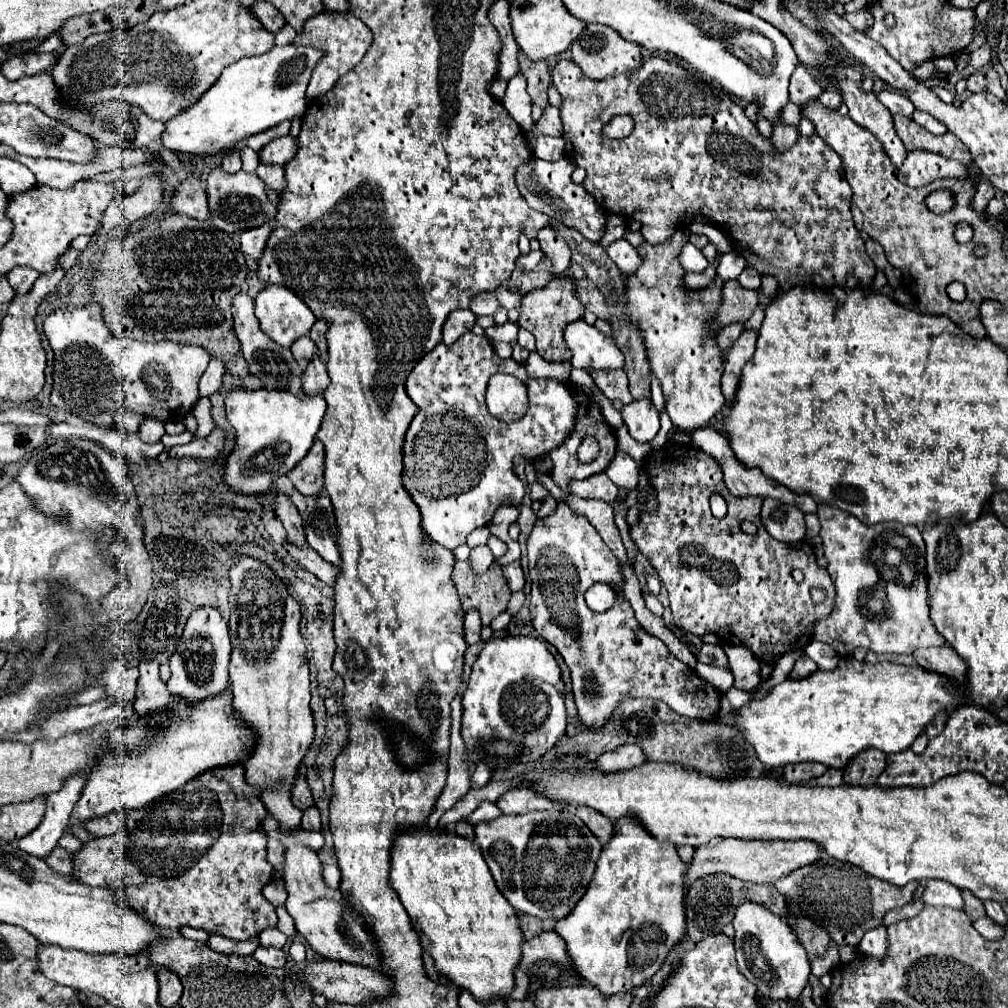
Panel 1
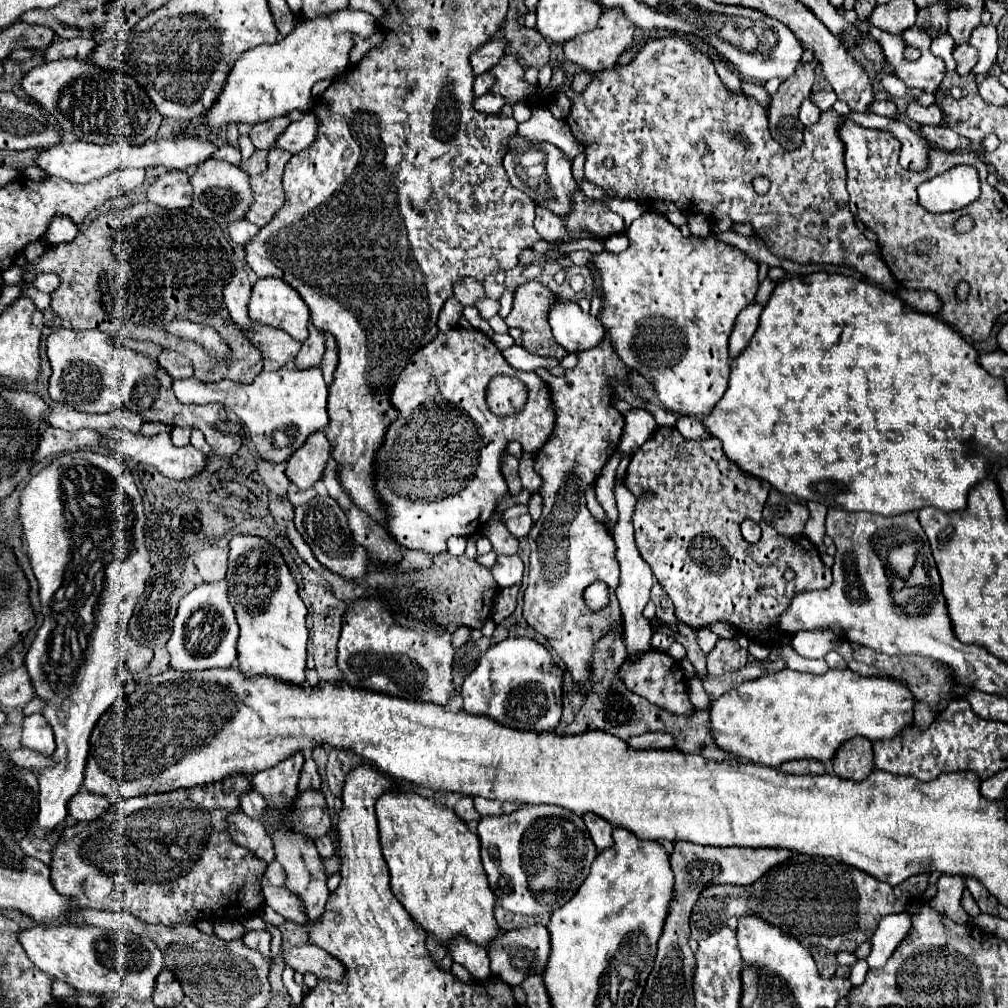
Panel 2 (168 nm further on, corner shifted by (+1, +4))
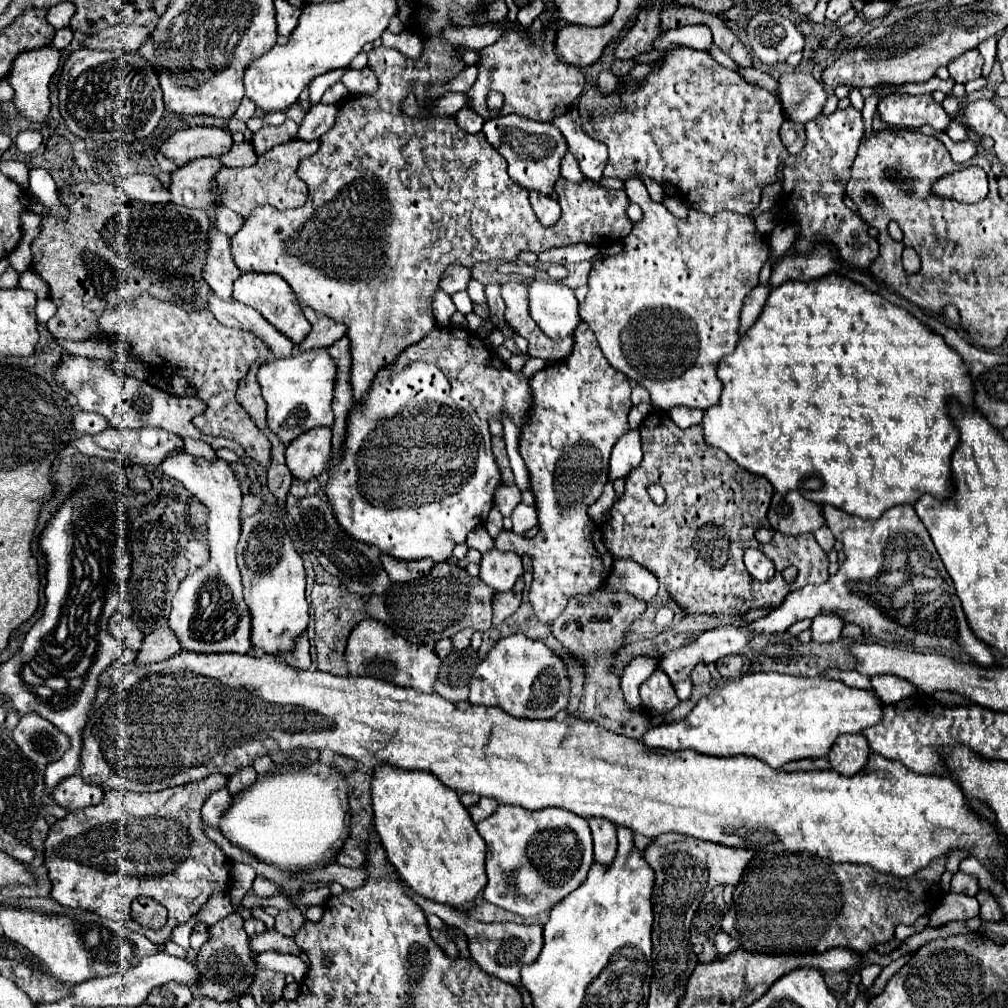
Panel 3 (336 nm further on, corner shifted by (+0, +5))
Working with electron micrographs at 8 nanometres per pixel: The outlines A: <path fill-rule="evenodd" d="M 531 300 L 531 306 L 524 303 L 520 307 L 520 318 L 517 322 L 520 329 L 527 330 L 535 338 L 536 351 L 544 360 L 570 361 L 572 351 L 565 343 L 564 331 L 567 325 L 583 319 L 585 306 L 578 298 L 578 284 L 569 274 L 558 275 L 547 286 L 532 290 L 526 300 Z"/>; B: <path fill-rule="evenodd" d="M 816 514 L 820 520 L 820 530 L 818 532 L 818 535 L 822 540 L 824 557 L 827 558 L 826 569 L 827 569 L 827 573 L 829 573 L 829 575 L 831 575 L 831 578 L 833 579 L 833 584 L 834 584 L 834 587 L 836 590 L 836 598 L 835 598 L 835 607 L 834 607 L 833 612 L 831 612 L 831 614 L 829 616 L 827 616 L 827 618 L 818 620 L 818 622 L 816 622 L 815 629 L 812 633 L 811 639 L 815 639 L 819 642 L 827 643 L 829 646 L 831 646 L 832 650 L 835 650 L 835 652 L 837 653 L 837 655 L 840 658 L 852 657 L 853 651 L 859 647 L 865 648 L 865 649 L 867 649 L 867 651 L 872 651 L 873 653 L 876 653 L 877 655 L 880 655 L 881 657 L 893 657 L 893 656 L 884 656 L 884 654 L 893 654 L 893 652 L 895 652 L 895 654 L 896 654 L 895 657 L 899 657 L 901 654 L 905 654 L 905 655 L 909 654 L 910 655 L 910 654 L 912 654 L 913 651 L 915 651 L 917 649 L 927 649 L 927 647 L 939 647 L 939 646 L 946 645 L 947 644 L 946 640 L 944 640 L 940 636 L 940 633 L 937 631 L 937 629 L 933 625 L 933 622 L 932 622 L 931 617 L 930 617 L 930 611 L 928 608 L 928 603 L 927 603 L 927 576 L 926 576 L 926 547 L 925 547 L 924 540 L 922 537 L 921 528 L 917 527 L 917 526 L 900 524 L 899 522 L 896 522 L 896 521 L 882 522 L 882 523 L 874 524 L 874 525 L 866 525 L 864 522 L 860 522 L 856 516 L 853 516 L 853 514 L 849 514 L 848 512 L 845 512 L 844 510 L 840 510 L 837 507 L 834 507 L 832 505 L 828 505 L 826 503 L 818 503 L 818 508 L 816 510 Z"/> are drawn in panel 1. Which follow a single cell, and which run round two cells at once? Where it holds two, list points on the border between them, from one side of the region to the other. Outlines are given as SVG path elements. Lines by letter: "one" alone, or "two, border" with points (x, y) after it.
A: one
B: one

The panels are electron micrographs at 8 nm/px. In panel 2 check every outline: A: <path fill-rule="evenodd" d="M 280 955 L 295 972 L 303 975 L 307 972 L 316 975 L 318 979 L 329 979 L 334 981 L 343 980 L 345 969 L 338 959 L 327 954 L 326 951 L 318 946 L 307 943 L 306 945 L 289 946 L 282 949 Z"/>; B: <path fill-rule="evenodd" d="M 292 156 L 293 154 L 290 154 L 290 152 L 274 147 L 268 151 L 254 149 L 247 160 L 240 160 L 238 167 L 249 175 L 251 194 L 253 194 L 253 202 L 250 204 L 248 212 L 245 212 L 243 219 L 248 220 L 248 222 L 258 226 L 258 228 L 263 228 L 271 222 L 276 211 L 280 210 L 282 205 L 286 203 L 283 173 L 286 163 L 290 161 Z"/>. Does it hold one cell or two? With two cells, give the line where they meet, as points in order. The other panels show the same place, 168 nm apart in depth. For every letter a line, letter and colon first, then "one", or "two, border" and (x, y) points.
A: one
B: two, border (267, 151), (265, 169), (260, 173), (249, 176)

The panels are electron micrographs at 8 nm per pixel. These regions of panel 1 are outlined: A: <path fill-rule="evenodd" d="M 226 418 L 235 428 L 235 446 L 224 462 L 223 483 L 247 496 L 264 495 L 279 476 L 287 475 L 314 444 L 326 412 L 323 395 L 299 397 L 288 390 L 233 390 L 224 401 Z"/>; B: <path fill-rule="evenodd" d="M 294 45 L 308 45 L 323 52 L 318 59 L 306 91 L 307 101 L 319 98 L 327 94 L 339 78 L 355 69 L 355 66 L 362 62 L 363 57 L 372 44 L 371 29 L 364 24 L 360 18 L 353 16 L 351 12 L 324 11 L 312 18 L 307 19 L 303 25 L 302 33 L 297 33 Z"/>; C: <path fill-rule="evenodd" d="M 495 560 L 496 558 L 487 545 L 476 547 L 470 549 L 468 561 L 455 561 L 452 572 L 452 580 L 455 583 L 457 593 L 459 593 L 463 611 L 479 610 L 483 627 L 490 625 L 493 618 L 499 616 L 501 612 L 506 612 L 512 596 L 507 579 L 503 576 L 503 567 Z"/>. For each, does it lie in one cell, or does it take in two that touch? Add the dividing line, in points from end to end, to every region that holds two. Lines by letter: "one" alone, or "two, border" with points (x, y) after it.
A: one
B: one
C: two, border (494, 560), (482, 573), (474, 572), (469, 567), (468, 561)

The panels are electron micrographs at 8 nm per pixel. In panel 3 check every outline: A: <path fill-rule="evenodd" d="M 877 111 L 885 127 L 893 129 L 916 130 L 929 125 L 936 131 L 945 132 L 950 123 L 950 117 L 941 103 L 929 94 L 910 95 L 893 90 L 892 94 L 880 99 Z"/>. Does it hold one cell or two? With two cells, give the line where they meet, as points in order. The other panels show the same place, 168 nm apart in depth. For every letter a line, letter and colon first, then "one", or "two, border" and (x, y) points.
A: one

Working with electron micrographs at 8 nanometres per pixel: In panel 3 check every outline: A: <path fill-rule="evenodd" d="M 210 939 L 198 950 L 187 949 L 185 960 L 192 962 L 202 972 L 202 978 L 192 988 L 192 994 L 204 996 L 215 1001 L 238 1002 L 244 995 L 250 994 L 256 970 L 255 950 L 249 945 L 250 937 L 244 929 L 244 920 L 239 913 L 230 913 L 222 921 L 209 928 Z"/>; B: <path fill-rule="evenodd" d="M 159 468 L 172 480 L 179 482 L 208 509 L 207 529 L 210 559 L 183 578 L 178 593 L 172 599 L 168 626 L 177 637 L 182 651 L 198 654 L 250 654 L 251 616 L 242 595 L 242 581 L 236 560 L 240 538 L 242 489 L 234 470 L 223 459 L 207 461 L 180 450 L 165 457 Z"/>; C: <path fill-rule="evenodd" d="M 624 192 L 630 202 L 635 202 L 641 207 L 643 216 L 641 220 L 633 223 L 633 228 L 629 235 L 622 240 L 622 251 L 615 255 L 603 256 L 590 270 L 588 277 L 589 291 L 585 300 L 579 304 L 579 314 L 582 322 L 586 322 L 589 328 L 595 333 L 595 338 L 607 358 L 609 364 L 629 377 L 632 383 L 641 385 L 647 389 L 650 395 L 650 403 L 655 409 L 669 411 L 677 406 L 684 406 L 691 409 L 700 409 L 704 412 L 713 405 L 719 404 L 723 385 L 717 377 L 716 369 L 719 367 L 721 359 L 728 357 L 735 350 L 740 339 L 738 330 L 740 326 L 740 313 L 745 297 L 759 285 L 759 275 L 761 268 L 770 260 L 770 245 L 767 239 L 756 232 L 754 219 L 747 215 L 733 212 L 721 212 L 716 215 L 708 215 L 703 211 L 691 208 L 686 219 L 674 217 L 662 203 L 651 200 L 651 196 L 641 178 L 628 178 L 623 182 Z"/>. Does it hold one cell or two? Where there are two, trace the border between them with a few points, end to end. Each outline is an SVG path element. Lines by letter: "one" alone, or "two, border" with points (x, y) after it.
A: one
B: one
C: one

